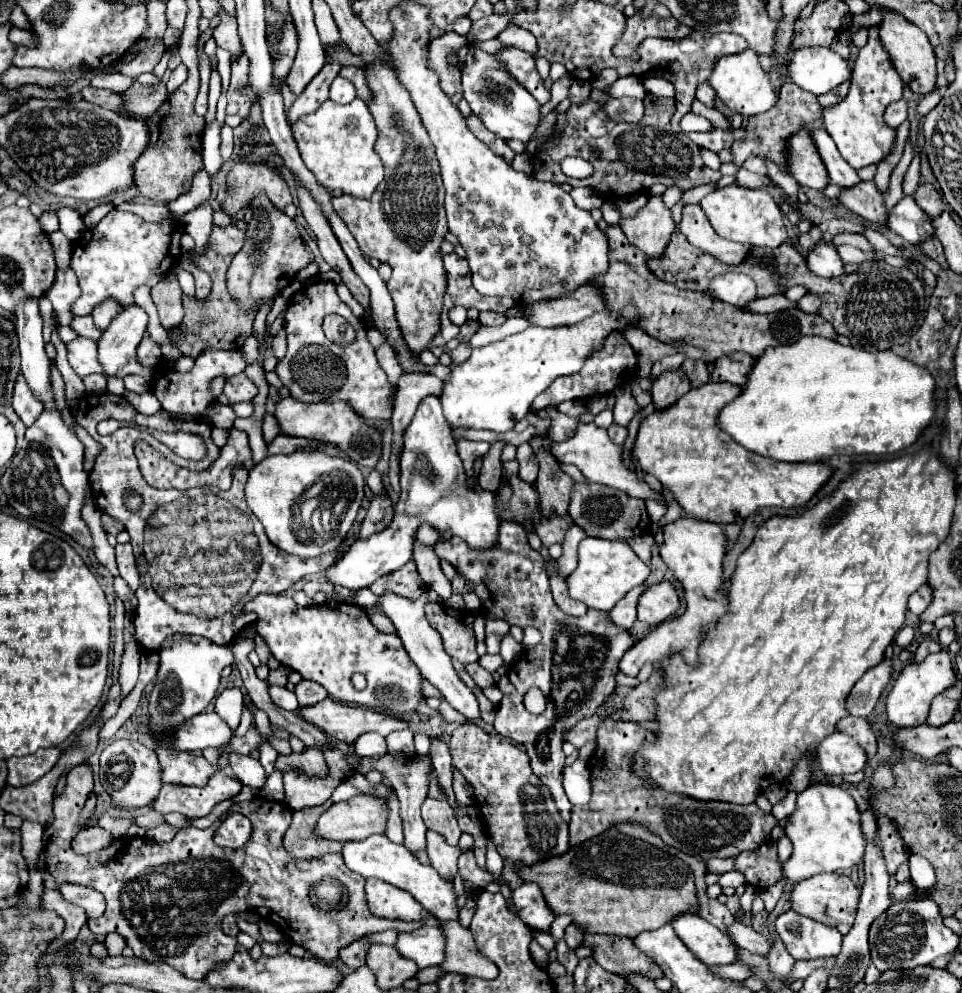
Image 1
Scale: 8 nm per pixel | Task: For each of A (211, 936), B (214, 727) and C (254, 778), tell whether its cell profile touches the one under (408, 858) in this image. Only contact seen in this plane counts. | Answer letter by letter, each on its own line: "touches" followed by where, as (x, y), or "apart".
A: touches (351, 869)
B: apart
C: apart

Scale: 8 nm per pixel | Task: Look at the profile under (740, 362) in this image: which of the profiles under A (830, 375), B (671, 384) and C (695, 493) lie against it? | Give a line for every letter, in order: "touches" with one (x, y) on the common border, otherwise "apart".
A: touches (748, 373)
B: apart
C: touches (726, 382)

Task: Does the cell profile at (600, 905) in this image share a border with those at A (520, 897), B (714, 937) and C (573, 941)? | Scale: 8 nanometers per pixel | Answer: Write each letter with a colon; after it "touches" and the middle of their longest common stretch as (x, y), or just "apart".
A: touches (543, 895)
B: touches (685, 913)
C: touches (580, 926)

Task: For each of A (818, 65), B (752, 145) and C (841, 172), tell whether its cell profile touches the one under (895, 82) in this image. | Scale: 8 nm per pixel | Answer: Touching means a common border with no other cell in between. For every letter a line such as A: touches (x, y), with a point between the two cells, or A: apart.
A: touches (852, 75)
B: touches (823, 118)
C: touches (839, 150)

